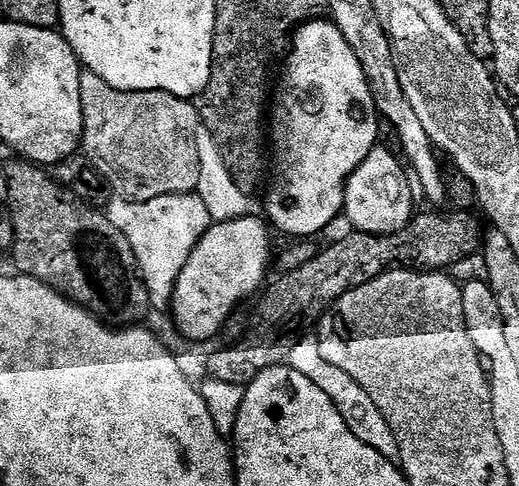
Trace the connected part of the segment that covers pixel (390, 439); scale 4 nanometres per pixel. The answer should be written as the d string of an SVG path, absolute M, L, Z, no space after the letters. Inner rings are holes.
M315 334L305 335L298 341L298 345L294 345L287 366L296 367L298 373L302 373L302 377L310 377L310 381L314 381L314 385L318 385L318 389L322 389L322 393L326 393L326 397L330 397L330 401L334 401L338 413L342 413L350 433L354 433L354 437L358 437L358 441L378 449L378 453L382 453L382 457L393 461L399 460L398 441L394 441L394 433L390 433L390 425L386 425L386 417L382 417L382 409L378 409L378 405L374 405L370 393L366 393L366 389L362 389L362 385L358 385L358 381L354 381L354 377L350 377L350 373L342 373L342 369L338 369L338 365L330 365L330 361L326 361L326 357L322 357L320 341Z

